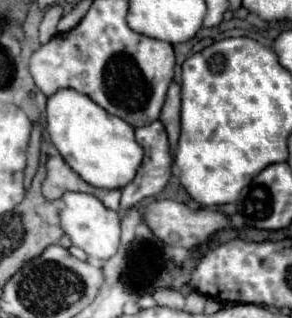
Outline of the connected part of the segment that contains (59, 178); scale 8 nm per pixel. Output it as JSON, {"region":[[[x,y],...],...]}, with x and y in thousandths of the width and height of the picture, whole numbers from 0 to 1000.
{"region":[[[202,487],[161,494],[161,563],[140,582],[140,601],[168,632],[202,626],[223,601],[284,601],[318,613],[332,607],[332,594],[291,575],[257,538],[243,538],[243,525]]]}

